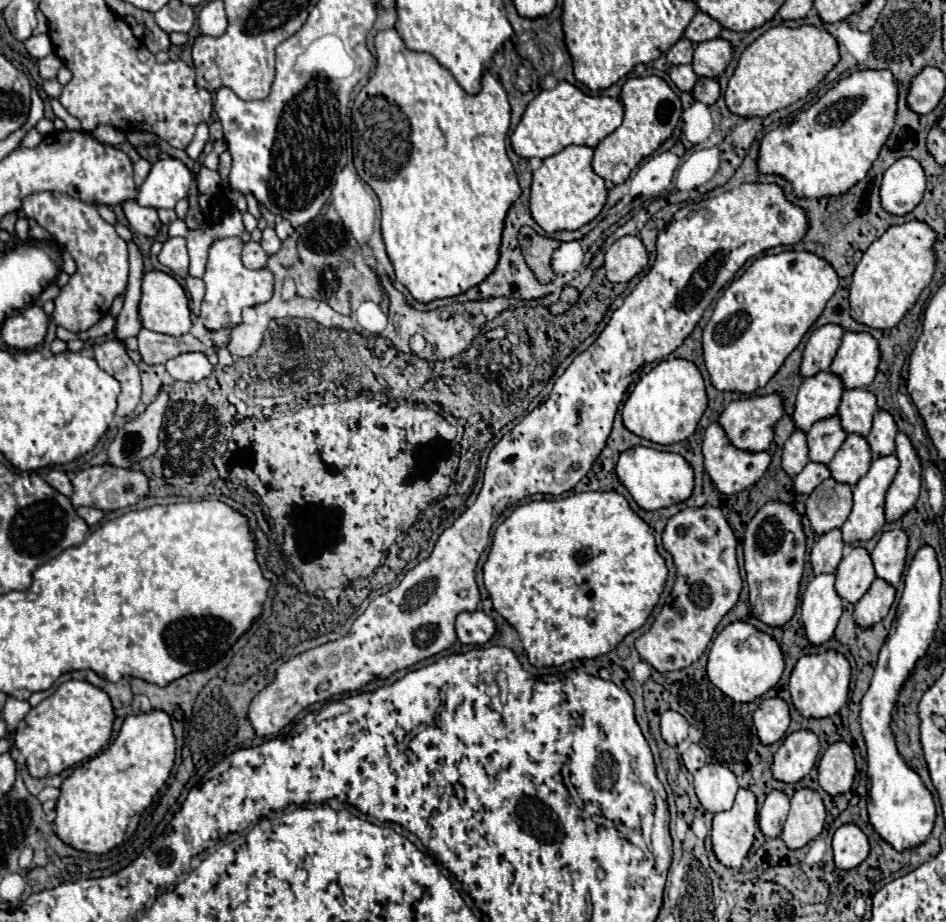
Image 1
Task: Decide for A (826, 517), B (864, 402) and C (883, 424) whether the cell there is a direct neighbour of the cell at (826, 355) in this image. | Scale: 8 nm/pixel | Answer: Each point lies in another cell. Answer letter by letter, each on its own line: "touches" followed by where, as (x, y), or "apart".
A: apart
B: apart
C: apart

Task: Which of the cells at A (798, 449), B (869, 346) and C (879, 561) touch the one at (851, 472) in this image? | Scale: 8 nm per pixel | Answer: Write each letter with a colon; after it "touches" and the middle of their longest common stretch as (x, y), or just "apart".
A: apart
B: apart
C: apart

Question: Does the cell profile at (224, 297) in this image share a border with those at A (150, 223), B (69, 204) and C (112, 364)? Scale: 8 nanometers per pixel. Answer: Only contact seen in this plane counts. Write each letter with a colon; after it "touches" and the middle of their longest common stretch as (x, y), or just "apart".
A: apart
B: apart
C: apart

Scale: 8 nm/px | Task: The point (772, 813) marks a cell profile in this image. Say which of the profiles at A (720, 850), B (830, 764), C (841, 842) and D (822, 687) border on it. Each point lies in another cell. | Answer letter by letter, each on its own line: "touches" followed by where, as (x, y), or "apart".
A: touches (756, 817)
B: apart
C: apart
D: apart

